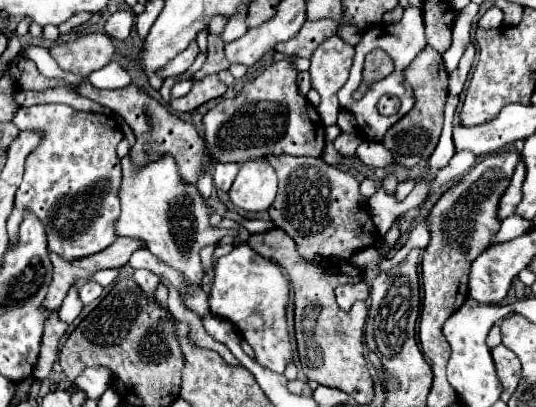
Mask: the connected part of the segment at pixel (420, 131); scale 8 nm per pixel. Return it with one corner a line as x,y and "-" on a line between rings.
426,45
422,49
422,53
418,53
418,57
404,69
404,79
412,85
414,89
414,97
416,97
416,105
412,107
412,111
408,115
404,115
384,137
382,145
386,149
390,149
396,157
398,165
406,165
406,167
414,167
420,161
428,161
428,157
432,155
432,151
438,145
440,133
442,133
442,117
444,117
444,103
448,99
448,73
444,69
444,61
442,55
432,49
430,45

